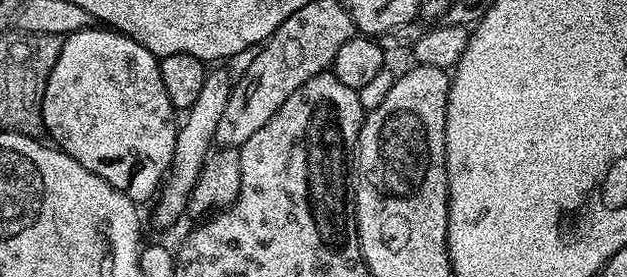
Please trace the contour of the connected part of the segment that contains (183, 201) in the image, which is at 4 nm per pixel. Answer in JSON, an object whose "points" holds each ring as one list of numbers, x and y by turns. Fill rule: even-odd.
{"points":[[224,67,211,68,204,79,203,90,192,107,185,112,184,123,179,124,176,147,173,148,173,159,167,177,163,180,155,200,152,213,153,223,160,229,172,226,182,215,185,216,189,208,192,187,203,169,203,163,209,157,215,144,216,128,220,125,220,118,228,105,228,95,233,89,233,80,229,70]]}

